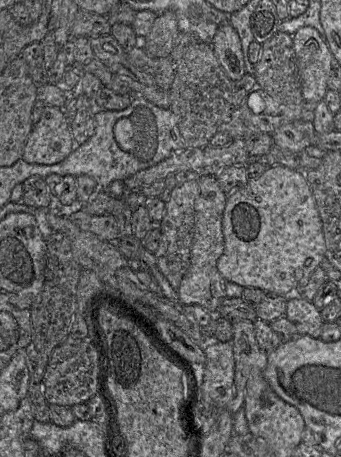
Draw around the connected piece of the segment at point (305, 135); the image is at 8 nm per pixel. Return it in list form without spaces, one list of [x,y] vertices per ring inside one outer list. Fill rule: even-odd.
[[[297,120],[280,126],[272,133],[274,145],[299,154],[310,145],[315,145],[313,121]]]

